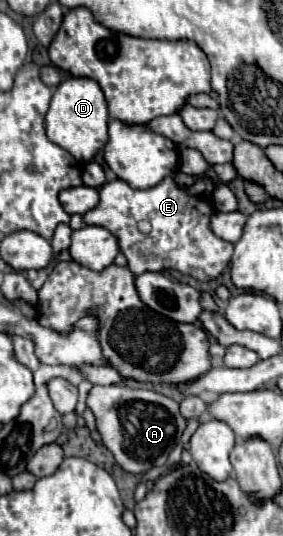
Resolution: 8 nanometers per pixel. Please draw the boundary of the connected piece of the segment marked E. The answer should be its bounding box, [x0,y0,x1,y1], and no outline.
[83,176,233,282]

